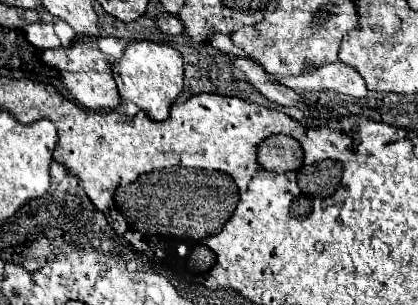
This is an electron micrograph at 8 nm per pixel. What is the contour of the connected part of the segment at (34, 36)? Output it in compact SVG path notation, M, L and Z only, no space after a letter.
M32 23L26 25L26 29L22 29L26 39L36 47L36 49L50 49L50 47L58 47L58 35L54 33L54 25L52 23Z

